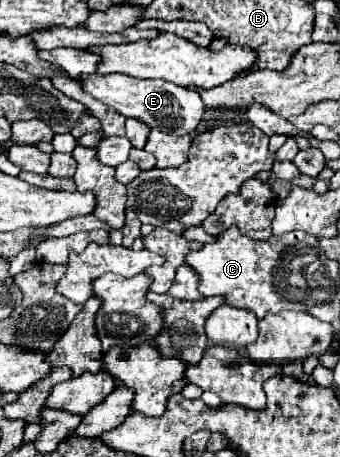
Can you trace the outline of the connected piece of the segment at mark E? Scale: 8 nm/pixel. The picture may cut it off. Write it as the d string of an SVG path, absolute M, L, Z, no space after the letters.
M113 72L113 74L81 74L79 76L79 84L83 88L83 92L91 94L95 100L103 102L109 108L119 110L119 114L127 116L127 118L137 118L141 122L145 122L149 128L157 128L161 132L169 132L169 134L189 134L197 128L201 116L203 116L203 100L197 92L189 90L189 88L181 88L173 82L165 82L165 80L139 80L133 78L129 74L121 74L121 72Z

